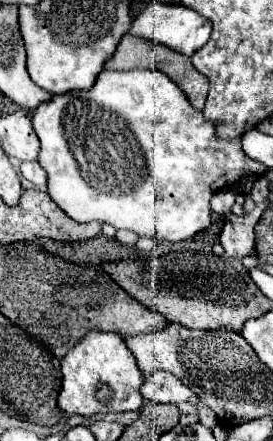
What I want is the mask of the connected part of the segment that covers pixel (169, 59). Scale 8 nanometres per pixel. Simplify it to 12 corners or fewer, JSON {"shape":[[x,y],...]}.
{"shape":[[125,34],[107,70],[163,70],[203,110],[209,80],[187,56]]}

